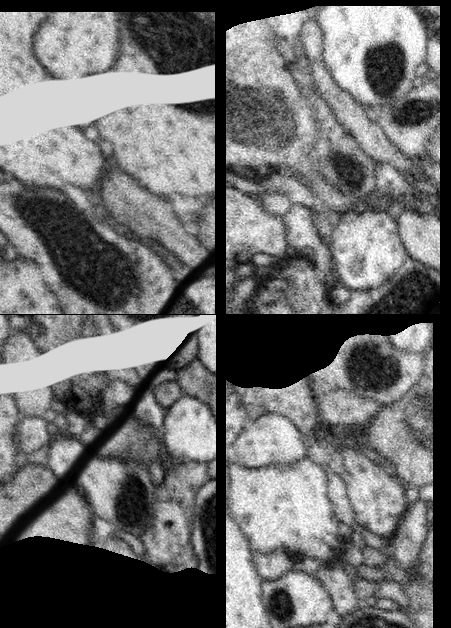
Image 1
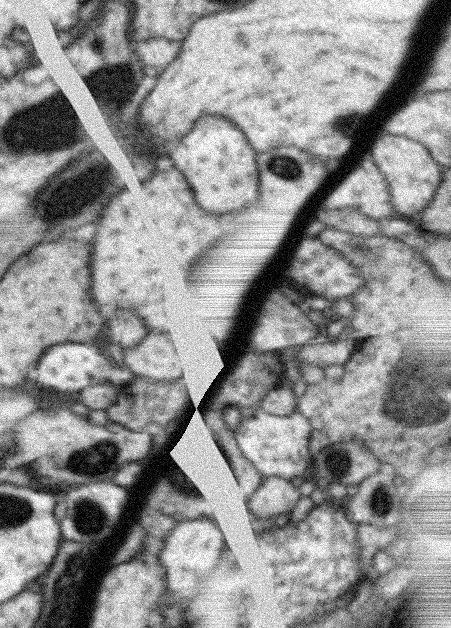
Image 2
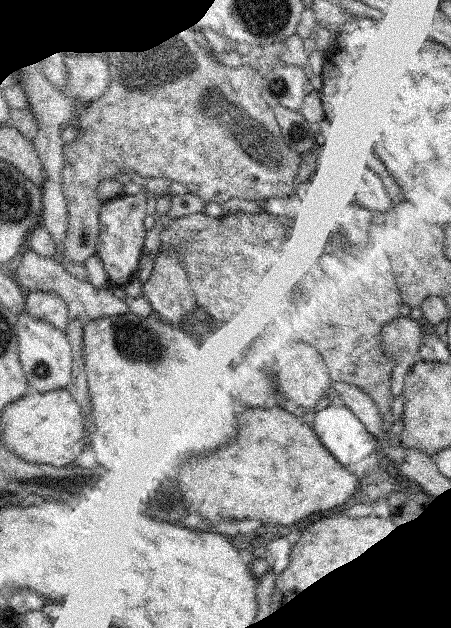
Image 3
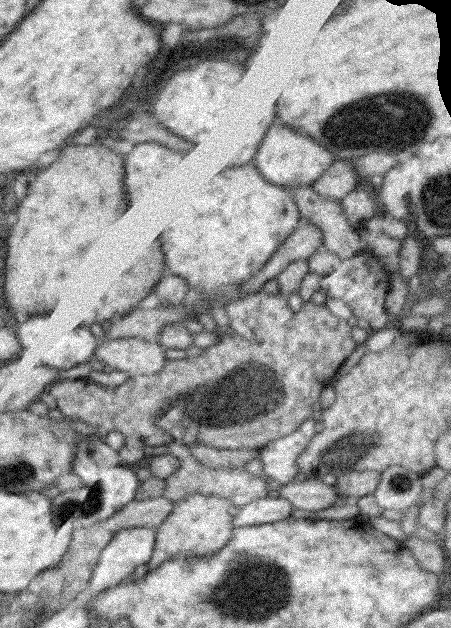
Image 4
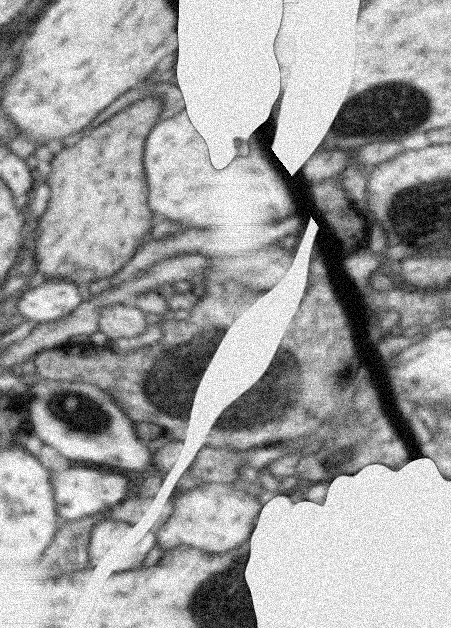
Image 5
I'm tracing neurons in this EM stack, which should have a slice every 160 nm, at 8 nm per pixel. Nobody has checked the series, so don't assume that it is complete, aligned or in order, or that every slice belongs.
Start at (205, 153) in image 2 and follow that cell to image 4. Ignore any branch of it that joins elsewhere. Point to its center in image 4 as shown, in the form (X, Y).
(202, 103)

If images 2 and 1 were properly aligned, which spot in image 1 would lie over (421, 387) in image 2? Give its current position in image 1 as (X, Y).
(263, 108)

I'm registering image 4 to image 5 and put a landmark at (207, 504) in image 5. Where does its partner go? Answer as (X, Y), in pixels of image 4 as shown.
(204, 499)

